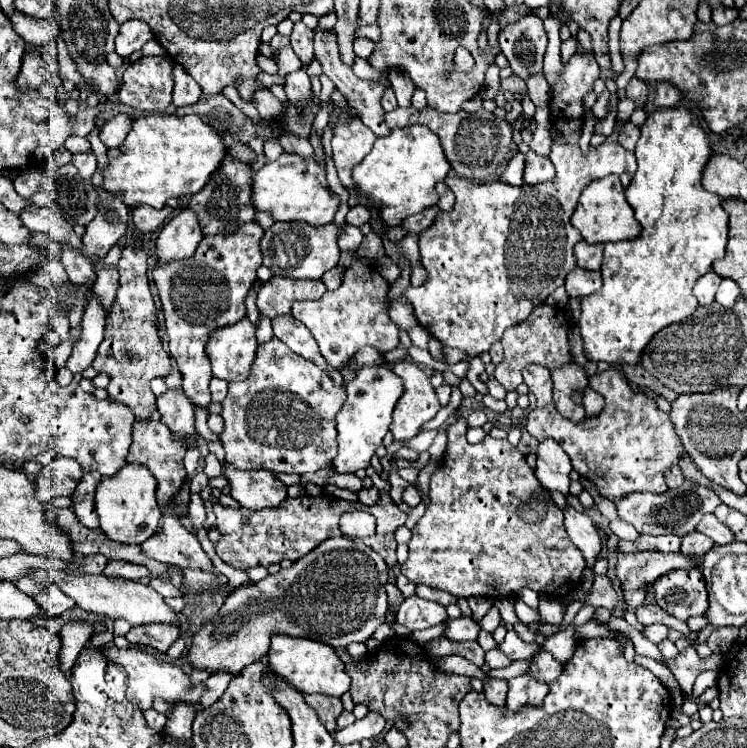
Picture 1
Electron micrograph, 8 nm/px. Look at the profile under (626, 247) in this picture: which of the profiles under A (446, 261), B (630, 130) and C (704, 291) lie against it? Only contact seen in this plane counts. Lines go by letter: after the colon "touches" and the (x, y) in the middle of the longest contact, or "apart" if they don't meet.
A: touches (635, 170)
B: touches (638, 139)
C: touches (695, 284)

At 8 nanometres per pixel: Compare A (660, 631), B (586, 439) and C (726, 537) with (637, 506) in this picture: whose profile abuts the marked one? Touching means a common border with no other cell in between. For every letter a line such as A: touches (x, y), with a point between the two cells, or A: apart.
A: apart
B: touches (641, 491)
C: touches (701, 518)

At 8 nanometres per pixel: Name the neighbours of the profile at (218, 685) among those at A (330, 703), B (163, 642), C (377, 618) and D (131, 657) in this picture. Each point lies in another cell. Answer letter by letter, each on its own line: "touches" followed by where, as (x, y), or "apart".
A: apart
B: apart
C: touches (223, 671)
D: touches (202, 695)

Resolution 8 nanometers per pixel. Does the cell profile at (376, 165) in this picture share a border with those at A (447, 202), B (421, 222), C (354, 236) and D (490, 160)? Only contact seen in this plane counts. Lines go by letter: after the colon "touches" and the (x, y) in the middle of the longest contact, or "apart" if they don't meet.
A: touches (437, 192)
B: touches (417, 212)
C: apart
D: touches (435, 133)

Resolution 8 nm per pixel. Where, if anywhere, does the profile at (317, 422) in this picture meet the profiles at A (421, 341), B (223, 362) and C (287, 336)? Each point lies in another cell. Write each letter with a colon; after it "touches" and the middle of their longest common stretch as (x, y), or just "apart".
A: apart
B: touches (249, 369)
C: touches (308, 360)

